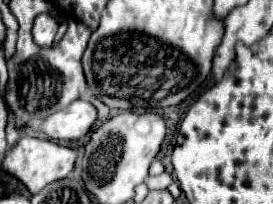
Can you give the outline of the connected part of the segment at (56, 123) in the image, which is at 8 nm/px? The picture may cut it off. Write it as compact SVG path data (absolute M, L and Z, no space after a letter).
M76 100L68 108L48 116L42 122L42 130L50 140L80 140L94 128L96 120L96 106L86 100Z

